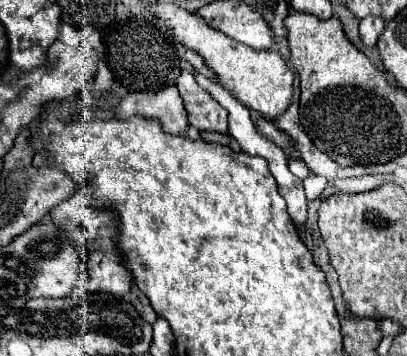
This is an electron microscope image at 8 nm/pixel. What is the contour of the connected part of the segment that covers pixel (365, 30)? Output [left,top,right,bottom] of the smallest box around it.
[360,17,384,47]

